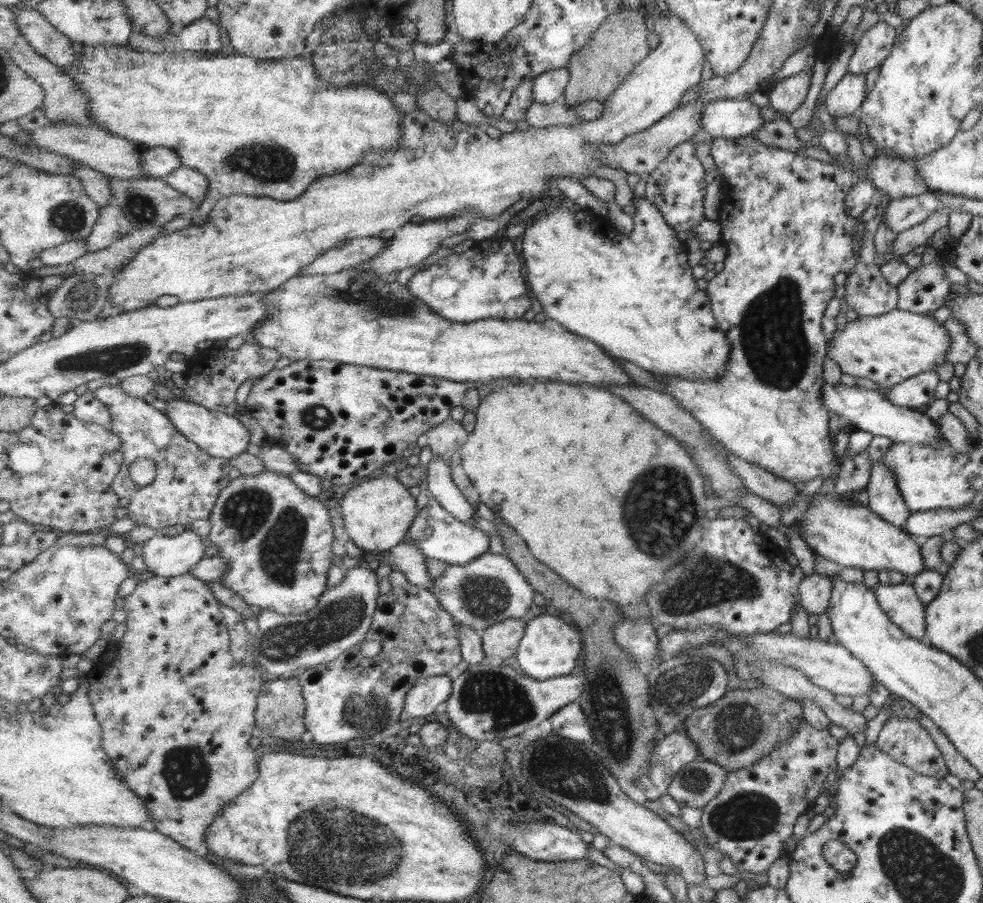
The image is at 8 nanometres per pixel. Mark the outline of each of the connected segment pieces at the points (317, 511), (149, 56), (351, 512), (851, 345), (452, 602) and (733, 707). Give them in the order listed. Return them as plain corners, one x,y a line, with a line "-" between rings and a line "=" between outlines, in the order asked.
269,470
260,472
256,475
243,475
232,480
230,486
227,486
219,498
219,502
215,506
211,517
210,523
212,529
208,538
215,546
218,547
218,554
229,561
228,573
224,574
224,577
220,582
230,590
239,594
247,605
259,606
261,611
270,610
271,612
278,612
285,615
304,615
306,612
313,610
319,604
320,598
323,593
328,589
328,572
333,567
333,550
331,550
331,544
335,540
335,534
333,534
333,522
331,522
331,516
329,516
329,510
325,507
324,502
319,502
316,497
307,495
305,491
301,490
290,475
283,474
282,472
271,472
=
76,44
77,53
81,55
80,61
69,67
66,74
73,77
73,81
79,83
79,87
85,91
90,103
90,114
100,126
106,127
113,135
126,138
145,148
166,147
181,157
182,164
196,168
199,172
208,176
210,187
204,201
198,209
188,216
192,224
202,225
210,216
214,206
222,199
231,195
249,195
252,197
271,197
280,201
292,201
305,193
312,182
319,177
325,177
335,173
345,172
352,166
358,165
365,154
379,154
389,150
399,150
402,139
402,116
404,112
395,108
390,95
370,86
354,85
337,87
321,79
319,68
314,65
312,59
261,59
237,54
224,56
205,56
203,53
187,52
181,49
173,53
137,52
129,45
121,46
85,46
=
383,475
367,479
367,482
349,490
341,500
344,528
349,538
370,555
383,554
395,549
410,533
421,504
420,498
411,496
409,487
404,486
397,477
=
896,308
875,316
858,316
853,321
847,321
841,331
835,331
829,339
826,357
839,366
843,374
856,378
867,378
877,385
888,388
911,378
920,372
935,370
938,364
944,361
950,340
943,325
932,319
929,315
915,314
=
489,551
463,566
449,566
441,576
434,578
432,592
457,623
483,632
507,619
523,618
529,608
533,608
536,590
515,565
514,560
=
765,685
753,689
727,689
719,700
695,709
685,719
683,729
698,744
700,754
705,760
711,760
729,772
754,765
770,753
775,745
786,741
794,733
796,726
803,723
801,712
799,699
790,699

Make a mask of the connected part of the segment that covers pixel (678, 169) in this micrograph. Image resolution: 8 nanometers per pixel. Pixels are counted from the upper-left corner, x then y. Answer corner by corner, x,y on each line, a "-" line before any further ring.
690,141
679,144
670,157
661,162
657,170
646,177
645,197
662,211
666,221
677,232
691,230
704,219
703,195
705,181
703,181
703,164
697,158
696,146

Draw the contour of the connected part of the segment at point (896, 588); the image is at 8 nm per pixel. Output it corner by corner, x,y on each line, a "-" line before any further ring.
877,583
872,591
879,608
894,626
909,638
925,641
924,604
919,602
912,585

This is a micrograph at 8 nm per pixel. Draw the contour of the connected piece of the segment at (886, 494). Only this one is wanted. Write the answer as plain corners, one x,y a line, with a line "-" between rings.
872,436
866,451
870,456
870,475
866,487
866,508
895,529
903,531
910,511
897,491
892,472
882,464
882,454
893,443
885,436

